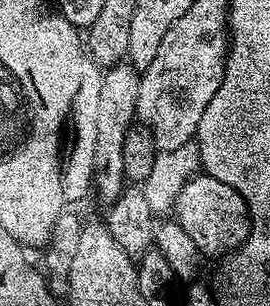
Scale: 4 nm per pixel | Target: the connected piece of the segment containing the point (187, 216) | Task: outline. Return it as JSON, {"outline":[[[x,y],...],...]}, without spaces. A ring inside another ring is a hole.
{"outline":[[[205,174],[191,176],[190,181],[182,187],[174,203],[172,216],[203,257],[229,257],[250,236],[250,211],[246,208],[246,200],[232,190],[232,186],[220,182],[220,178]]]}

